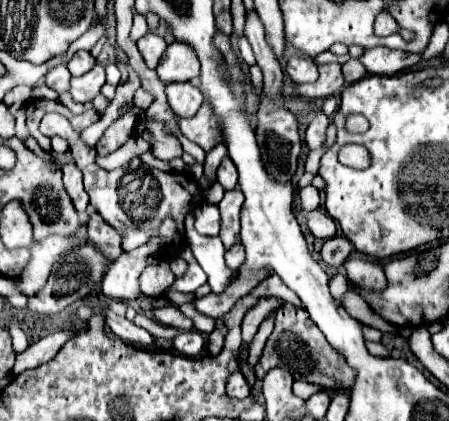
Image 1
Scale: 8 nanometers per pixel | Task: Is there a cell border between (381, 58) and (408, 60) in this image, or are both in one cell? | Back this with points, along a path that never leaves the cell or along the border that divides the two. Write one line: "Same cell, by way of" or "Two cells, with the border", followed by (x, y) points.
Same cell, by way of (392, 64)

